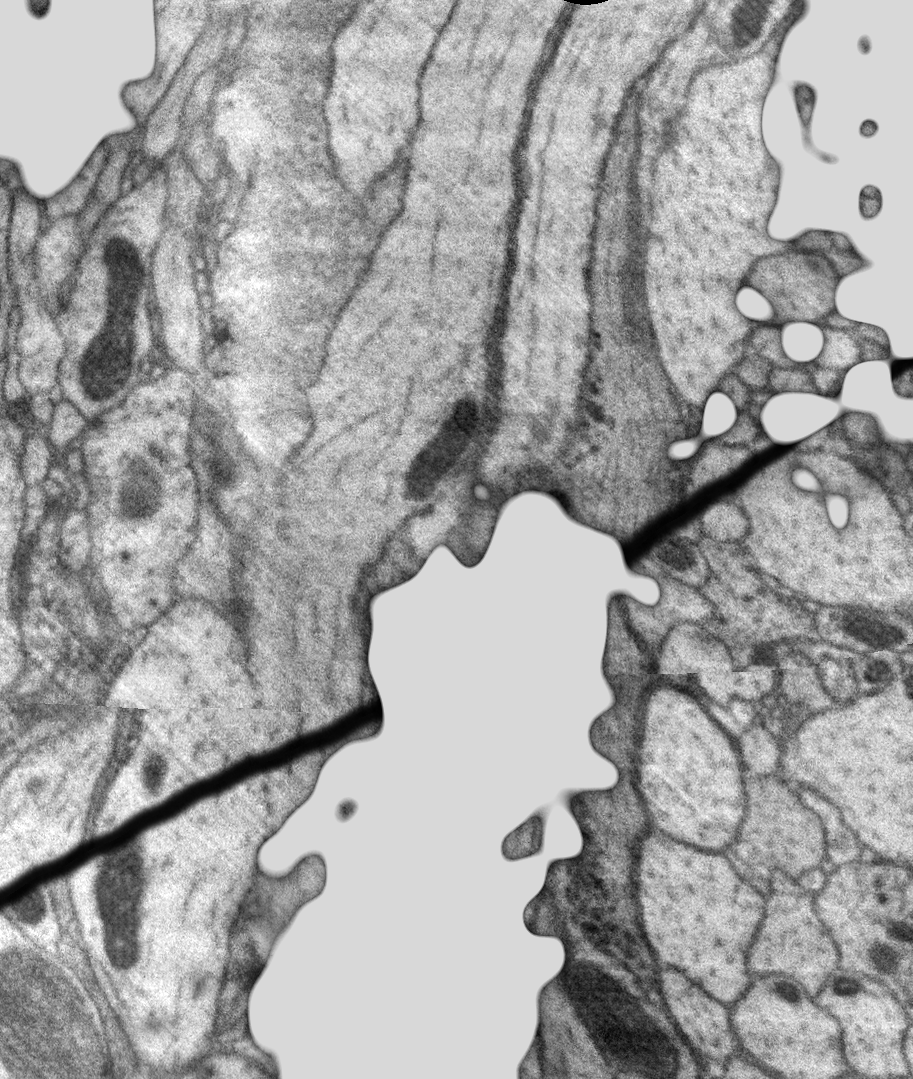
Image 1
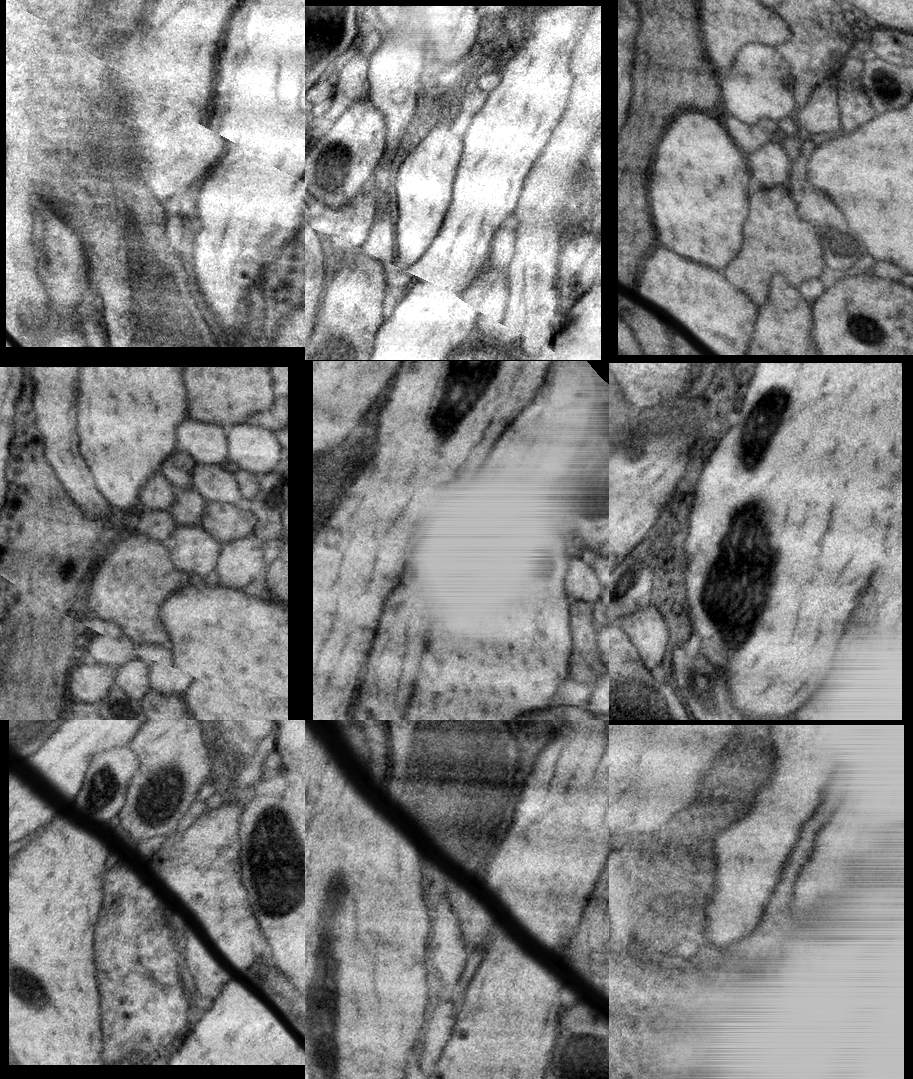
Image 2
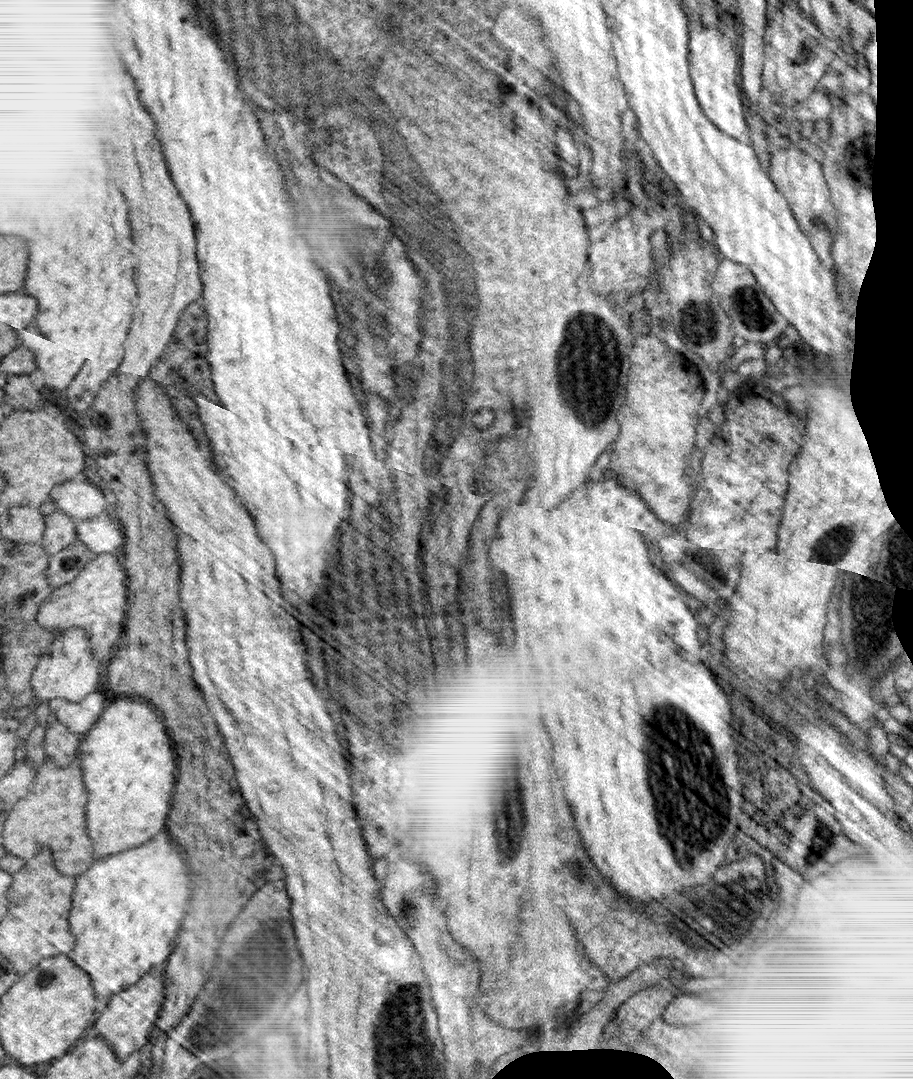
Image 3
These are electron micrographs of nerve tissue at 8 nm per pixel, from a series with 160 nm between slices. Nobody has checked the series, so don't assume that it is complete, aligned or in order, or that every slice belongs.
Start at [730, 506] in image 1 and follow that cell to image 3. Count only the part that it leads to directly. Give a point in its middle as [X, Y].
[16, 526]

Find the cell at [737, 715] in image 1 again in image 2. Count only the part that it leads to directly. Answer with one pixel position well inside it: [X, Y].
[750, 138]

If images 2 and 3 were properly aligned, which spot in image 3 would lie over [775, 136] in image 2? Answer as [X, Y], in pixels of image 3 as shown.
[59, 708]

